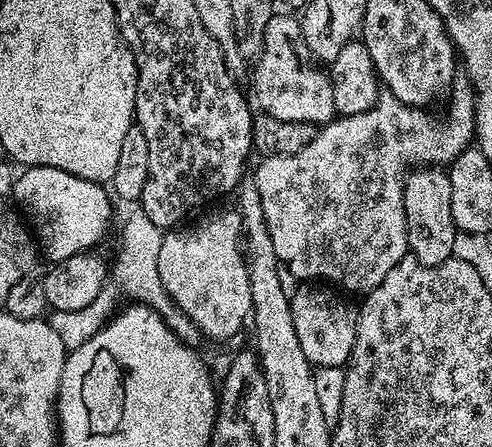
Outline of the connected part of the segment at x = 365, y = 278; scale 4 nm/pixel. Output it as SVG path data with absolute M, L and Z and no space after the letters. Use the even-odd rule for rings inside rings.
M453 82L447 96L448 112L439 123L423 107L411 107L393 95L380 93L376 104L364 113L342 115L323 124L314 141L293 155L261 158L254 182L262 201L266 229L274 243L274 253L296 281L327 281L348 291L367 293L382 277L409 254L404 216L404 177L410 169L451 165L465 151L476 133L474 92L467 82Z

